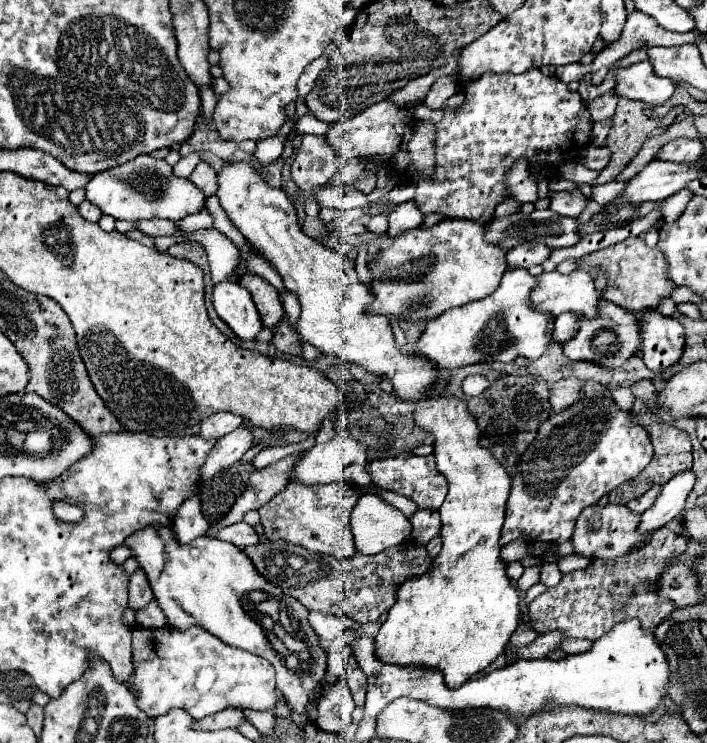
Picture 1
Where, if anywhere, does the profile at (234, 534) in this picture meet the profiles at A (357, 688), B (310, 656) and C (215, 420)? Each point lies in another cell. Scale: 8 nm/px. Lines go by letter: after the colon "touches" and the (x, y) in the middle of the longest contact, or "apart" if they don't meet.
A: apart
B: touches (229, 542)
C: apart

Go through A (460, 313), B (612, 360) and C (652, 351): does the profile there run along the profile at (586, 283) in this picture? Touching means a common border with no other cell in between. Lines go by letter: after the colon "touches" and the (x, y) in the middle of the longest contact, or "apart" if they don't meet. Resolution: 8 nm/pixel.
A: touches (535, 306)
B: touches (599, 313)
C: apart

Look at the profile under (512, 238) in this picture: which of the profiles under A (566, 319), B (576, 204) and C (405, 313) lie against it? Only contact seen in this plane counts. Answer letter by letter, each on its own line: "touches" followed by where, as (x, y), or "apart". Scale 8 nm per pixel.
A: apart
B: touches (562, 215)
C: touches (493, 241)

